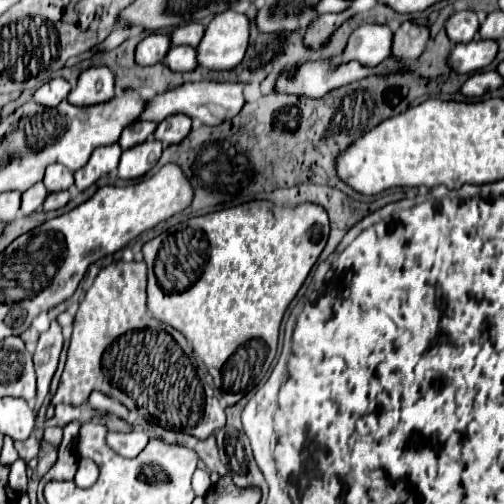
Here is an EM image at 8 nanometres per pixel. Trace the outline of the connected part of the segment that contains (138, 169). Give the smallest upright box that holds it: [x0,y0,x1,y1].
[118,138,162,180]

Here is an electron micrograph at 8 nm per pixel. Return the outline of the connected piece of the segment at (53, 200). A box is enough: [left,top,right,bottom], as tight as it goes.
[44,190,70,210]

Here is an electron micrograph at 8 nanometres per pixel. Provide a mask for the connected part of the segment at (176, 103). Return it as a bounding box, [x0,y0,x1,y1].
[140,82,244,126]

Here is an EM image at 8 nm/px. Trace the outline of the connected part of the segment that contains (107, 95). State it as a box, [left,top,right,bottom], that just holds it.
[68,66,114,106]

